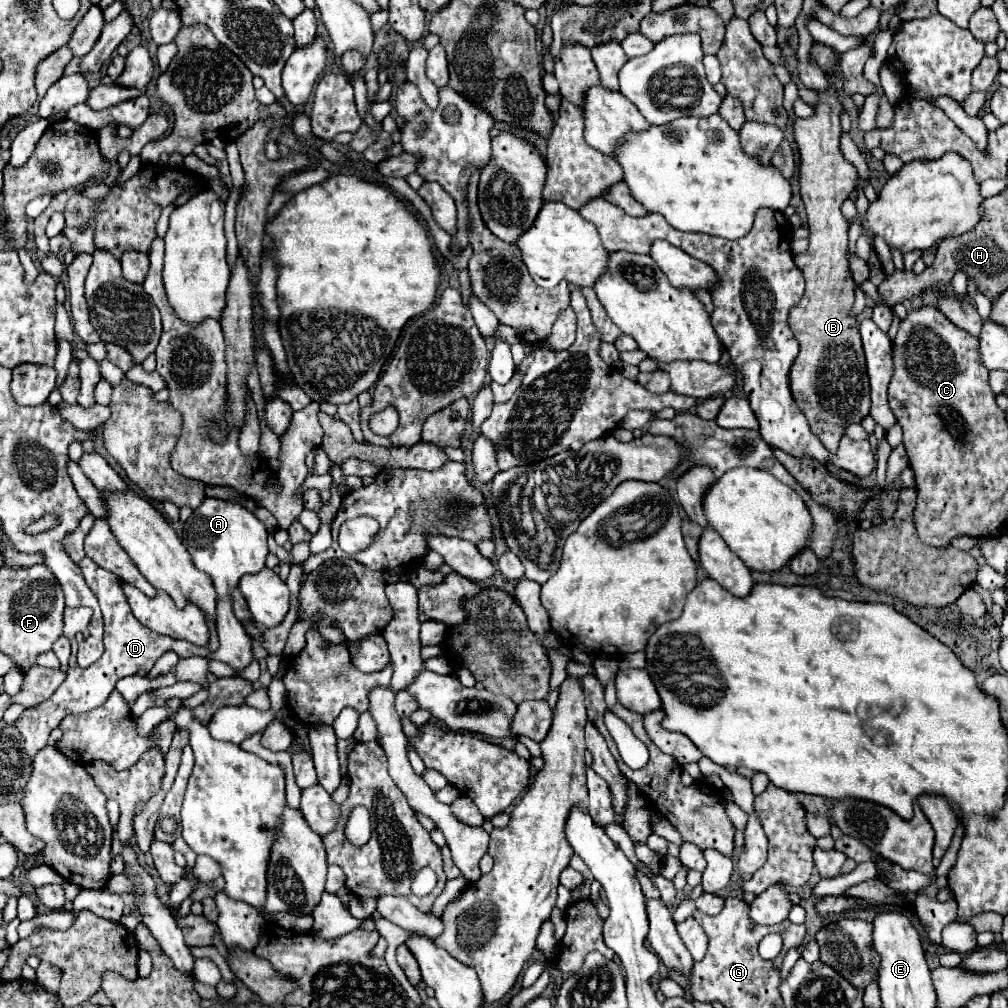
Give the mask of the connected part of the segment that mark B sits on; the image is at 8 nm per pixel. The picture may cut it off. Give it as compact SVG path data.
M828 88L826 94L820 94L820 102L814 106L816 114L812 118L796 120L794 122L794 138L800 152L800 194L806 206L808 214L808 230L810 230L810 246L804 254L800 254L794 262L802 270L806 280L806 290L802 300L790 310L790 328L800 342L800 354L792 364L790 370L790 386L792 394L796 398L796 404L806 414L808 424L812 432L820 438L820 442L828 448L828 452L836 452L838 442L844 434L844 428L852 422L860 422L870 412L870 386L866 376L866 362L858 332L858 320L850 314L854 306L854 280L848 268L848 222L840 212L842 202L848 198L848 194L856 188L856 168L844 160L840 152L840 112L842 104L832 90Z

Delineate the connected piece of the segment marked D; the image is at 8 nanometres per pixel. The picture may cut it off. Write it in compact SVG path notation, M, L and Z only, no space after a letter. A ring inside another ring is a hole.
M88 556L80 560L80 570L84 574L84 580L88 584L88 588L92 590L92 594L98 598L100 608L102 608L102 618L104 618L104 656L94 662L90 668L80 668L76 662L76 650L74 650L74 638L70 638L70 632L64 632L64 636L70 640L72 644L72 656L70 656L70 670L66 680L60 684L60 688L42 704L24 710L20 722L18 722L18 732L24 738L24 750L30 756L30 760L34 760L36 752L40 748L48 746L48 736L50 730L56 728L60 724L60 720L66 714L80 714L80 712L88 712L92 708L98 708L106 702L108 694L114 690L114 684L124 678L124 676L132 676L138 670L150 670L154 666L154 662L164 654L164 652L176 652L178 658L190 658L190 656L210 656L212 652L216 652L216 644L218 644L218 636L214 630L214 620L204 614L206 624L210 628L210 642L206 646L196 646L192 642L186 640L176 640L172 636L162 636L162 634L154 634L150 632L144 624L140 624L134 614L130 612L130 606L126 602L126 596L120 588L120 580L114 578L112 572L100 568L98 564L94 564L94 560L90 560Z

